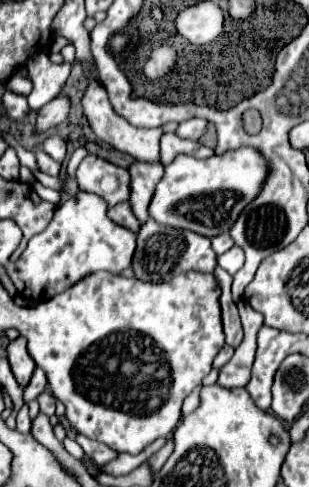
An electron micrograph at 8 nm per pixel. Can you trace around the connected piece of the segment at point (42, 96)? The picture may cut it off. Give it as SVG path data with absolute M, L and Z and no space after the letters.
M36 53L26 65L34 83L34 89L28 95L28 105L30 109L40 111L46 103L56 99L58 93L62 91L70 75L70 65L50 63L46 53Z

